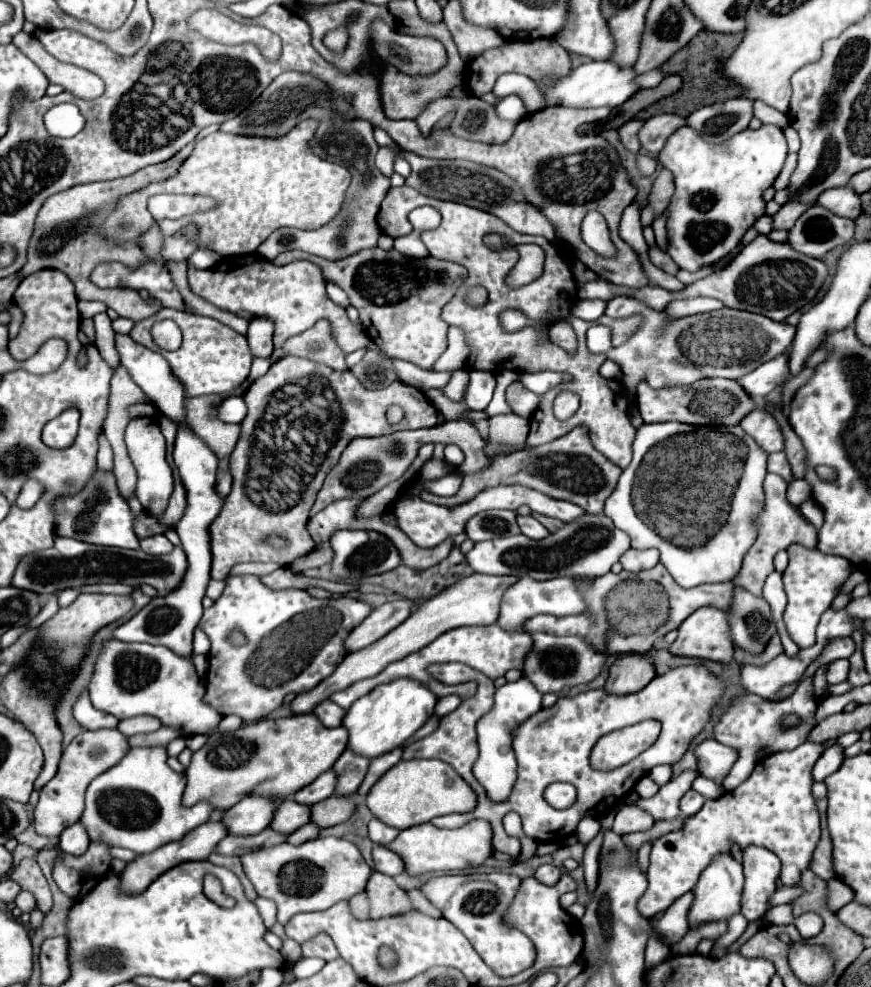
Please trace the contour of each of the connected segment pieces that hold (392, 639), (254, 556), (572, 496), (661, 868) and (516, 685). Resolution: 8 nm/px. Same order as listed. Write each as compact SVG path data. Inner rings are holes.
M478 573L462 577L460 581L450 585L448 589L440 591L436 597L424 601L402 625L392 629L388 635L378 639L374 645L368 645L366 649L360 649L360 651L354 651L354 653L348 653L344 657L344 661L336 667L336 671L330 677L326 677L312 691L298 695L290 703L290 707L298 715L310 713L320 701L328 699L334 691L346 689L348 685L352 685L352 683L356 683L360 679L374 677L388 663L398 661L398 659L406 657L408 653L414 653L414 651L426 647L430 641L434 641L438 635L442 635L448 629L464 627L464 625L492 625L498 619L498 613L500 613L500 597L502 597L503 591L517 580L518 578L514 576L478 575Z
M286 357L274 363L242 397L248 413L240 423L240 439L230 455L234 485L210 525L210 575L218 581L226 579L236 563L274 561L286 567L294 559L314 551L314 541L306 531L308 513L324 477L338 463L348 441L400 429L434 427L442 421L438 409L412 385L394 381L386 389L368 391L350 371L340 373L298 357ZM392 405L404 411L404 419L394 425L386 417ZM272 533L286 539L282 551L266 541Z
M576 427L564 437L558 437L556 441L550 441L546 445L540 445L536 449L520 449L508 455L496 455L494 461L480 473L474 475L464 475L464 481L458 489L456 495L452 497L438 497L432 493L420 493L424 501L438 503L438 505L460 505L466 503L474 497L474 493L480 493L482 489L490 485L500 485L500 483L520 483L530 489L538 489L540 493L546 493L554 499L564 499L570 503L576 503L582 507L586 513L602 513L604 503L610 497L612 489L618 485L618 477L622 475L622 469L608 461L602 453L598 453L590 439L586 427Z
M806 741L794 751L764 757L742 785L734 791L726 791L718 799L708 799L696 815L684 821L680 831L654 841L650 853L652 863L646 873L648 889L642 899L638 899L638 911L644 917L654 917L666 911L674 899L696 885L702 869L716 853L730 851L730 843L770 849L782 861L782 885L796 885L820 839L820 815L810 793L810 771L822 751L824 747L820 743Z
M520 677L518 681L506 683L500 689L496 689L492 709L476 723L480 757L474 765L474 775L484 785L486 793L492 801L504 801L510 795L512 785L516 781L516 757L512 751L514 729L522 721L526 721L528 717L538 713L540 709L542 709L542 693L538 693L538 689L534 689L534 685L530 685L530 681L526 681L526 677Z

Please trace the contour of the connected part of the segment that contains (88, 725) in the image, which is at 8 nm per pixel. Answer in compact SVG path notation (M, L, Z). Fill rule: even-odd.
M82 693L80 699L74 705L74 717L84 729L102 729L102 727L116 727L118 719L114 715L108 715L104 711L94 709L94 705L88 699L88 693Z

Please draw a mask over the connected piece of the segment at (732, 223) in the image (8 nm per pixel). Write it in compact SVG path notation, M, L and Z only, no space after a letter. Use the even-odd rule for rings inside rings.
M686 125L684 129L678 129L668 137L664 149L658 155L658 163L664 169L672 171L674 175L676 189L666 207L668 209L666 229L668 229L668 241L670 241L668 255L678 263L680 269L696 271L702 265L716 263L738 245L738 241L752 227L752 223L764 215L766 203L762 199L762 193L768 187L772 187L774 179L782 169L786 153L788 153L788 147L786 147L784 131L776 125L762 125L756 131L746 129L736 137L732 137L730 141L726 141L724 145L710 145L702 141L702 137Z

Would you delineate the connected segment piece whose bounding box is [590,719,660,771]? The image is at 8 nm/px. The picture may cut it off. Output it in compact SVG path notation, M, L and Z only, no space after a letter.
M642 721L630 727L622 727L598 739L590 753L590 765L598 771L618 769L630 763L644 749L648 749L660 733L660 721Z

